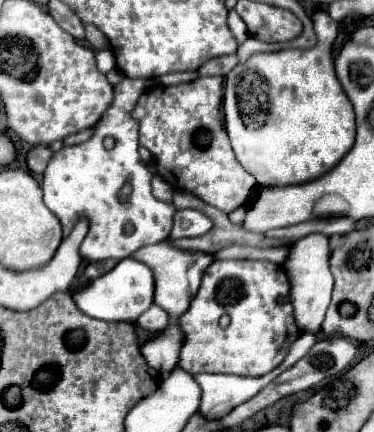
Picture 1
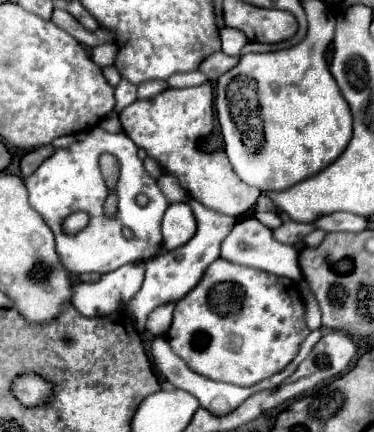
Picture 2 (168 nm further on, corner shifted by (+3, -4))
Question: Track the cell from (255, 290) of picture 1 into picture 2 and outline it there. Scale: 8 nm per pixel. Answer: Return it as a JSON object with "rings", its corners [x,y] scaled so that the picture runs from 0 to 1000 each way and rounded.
{"rings":[[[580,597],[532,657],[468,704],[447,787],[521,861],[634,894],[676,894],[757,856],[826,769],[810,690],[783,648]]]}

